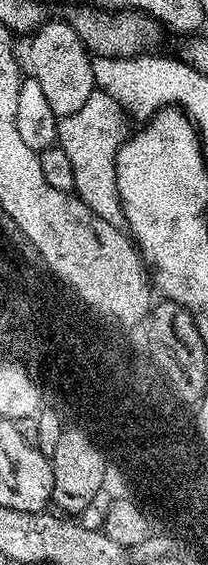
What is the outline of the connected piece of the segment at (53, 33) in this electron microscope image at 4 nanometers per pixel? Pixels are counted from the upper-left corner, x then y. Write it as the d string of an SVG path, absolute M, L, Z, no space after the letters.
M47 20L31 36L31 39L30 73L40 83L50 109L58 119L76 113L96 90L91 56L80 41L79 35L67 20Z

